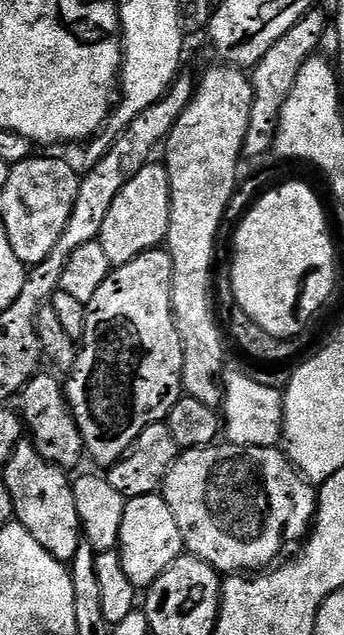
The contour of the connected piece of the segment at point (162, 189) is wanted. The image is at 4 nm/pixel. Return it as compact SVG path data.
M149 164L114 196L114 204L110 204L110 212L102 223L102 232L98 241L102 244L102 252L106 252L113 267L134 260L147 250L155 250L167 239L170 224L170 180L168 168L163 164Z

